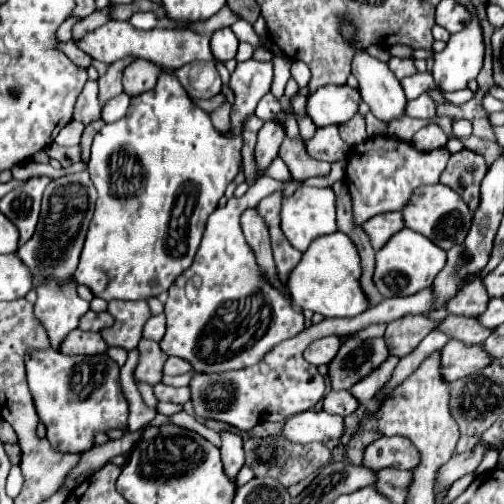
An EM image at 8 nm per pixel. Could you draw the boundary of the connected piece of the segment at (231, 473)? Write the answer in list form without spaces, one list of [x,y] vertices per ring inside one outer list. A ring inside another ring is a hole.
[[[222,431],[222,463],[224,463],[224,471],[228,477],[236,479],[238,469],[244,465],[244,447],[242,447],[242,437],[238,433],[232,431]]]

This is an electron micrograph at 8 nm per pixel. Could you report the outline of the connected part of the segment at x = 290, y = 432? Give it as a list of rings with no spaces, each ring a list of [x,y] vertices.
[[[304,411],[284,423],[282,435],[292,443],[312,443],[338,439],[344,433],[344,421],[338,415],[328,415],[324,411]]]

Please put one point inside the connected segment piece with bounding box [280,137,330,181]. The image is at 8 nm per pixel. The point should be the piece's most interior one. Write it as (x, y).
(301, 165)

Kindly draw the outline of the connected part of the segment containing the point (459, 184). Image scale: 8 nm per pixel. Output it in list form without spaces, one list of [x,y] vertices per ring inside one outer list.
[[[462,149],[450,155],[448,167],[440,177],[440,183],[454,189],[468,203],[470,211],[476,211],[480,207],[480,183],[486,171],[488,167],[478,153]]]

